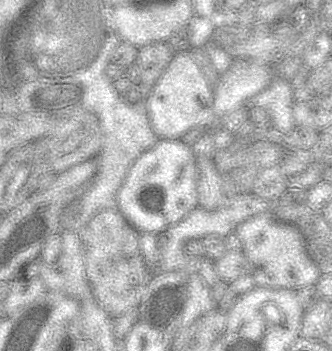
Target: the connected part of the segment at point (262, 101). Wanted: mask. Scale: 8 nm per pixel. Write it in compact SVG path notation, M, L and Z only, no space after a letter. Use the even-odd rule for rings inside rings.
M275 75L270 85L249 99L249 103L263 107L271 126L284 134L290 134L295 127L292 113L293 88L291 83Z

